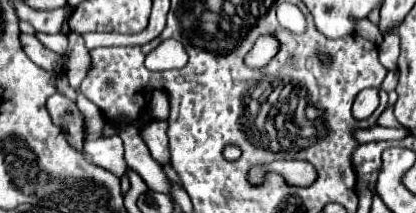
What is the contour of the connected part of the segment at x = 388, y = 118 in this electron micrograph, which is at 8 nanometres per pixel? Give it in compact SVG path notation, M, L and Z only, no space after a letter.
M388 105L388 107L382 111L382 115L378 117L376 125L380 125L380 127L400 127L400 125L398 125L398 121L394 119L394 113L392 113L392 105Z

